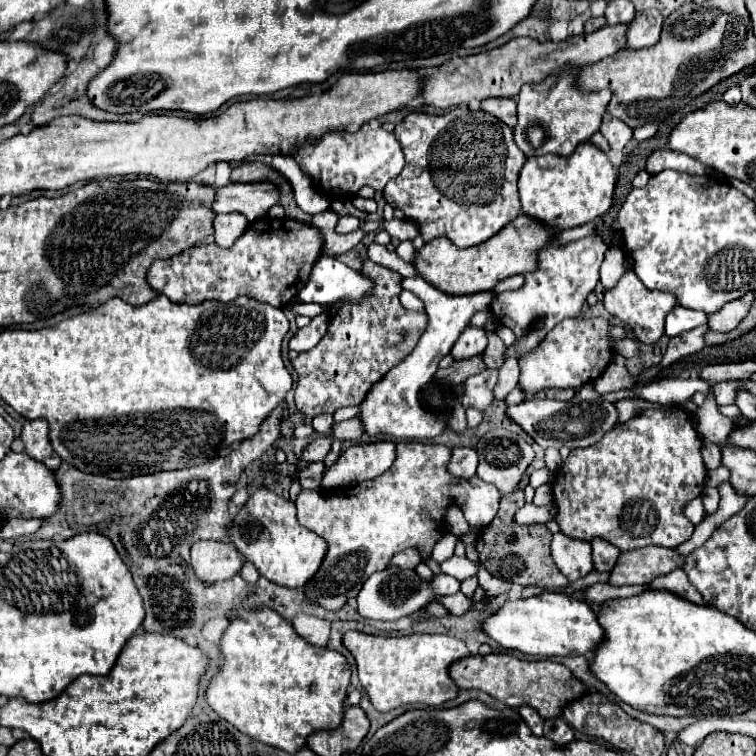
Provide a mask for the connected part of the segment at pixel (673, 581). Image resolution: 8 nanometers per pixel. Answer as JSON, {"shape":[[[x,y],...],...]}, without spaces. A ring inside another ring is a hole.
{"shape":[[[676,569],[672,573],[666,573],[662,577],[656,577],[654,583],[650,583],[650,589],[666,589],[666,591],[672,591],[692,603],[698,603],[698,605],[708,605],[704,601],[704,597],[698,593],[698,589],[688,581],[686,573],[682,569]]]}

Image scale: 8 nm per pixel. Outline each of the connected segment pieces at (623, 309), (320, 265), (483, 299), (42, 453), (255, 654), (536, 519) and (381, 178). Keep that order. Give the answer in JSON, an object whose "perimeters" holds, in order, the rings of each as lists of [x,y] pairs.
{"perimeters":[[[[626,271],[624,277],[618,281],[618,285],[610,291],[604,293],[604,309],[618,317],[634,335],[636,341],[640,343],[646,343],[646,345],[654,345],[658,343],[658,339],[664,335],[664,319],[666,315],[676,307],[676,297],[672,293],[666,293],[666,291],[650,291],[642,285],[642,281],[638,281],[636,273],[630,273]]],[[[320,255],[312,267],[308,283],[298,293],[298,297],[304,303],[320,303],[320,305],[332,305],[336,301],[358,303],[372,289],[374,283],[370,277],[350,269],[336,257]]],[[[410,277],[400,281],[402,289],[412,291],[416,297],[422,297],[426,305],[428,315],[428,327],[422,333],[418,345],[414,351],[394,369],[388,371],[388,375],[374,385],[374,389],[368,393],[366,401],[360,405],[360,417],[364,421],[366,433],[386,433],[398,439],[434,439],[440,435],[440,421],[442,429],[446,427],[444,417],[434,415],[432,411],[424,409],[418,401],[418,393],[424,385],[428,385],[434,379],[434,373],[438,371],[438,363],[444,355],[450,353],[452,345],[456,343],[458,335],[470,325],[470,317],[476,311],[488,311],[492,303],[492,293],[478,293],[478,295],[448,295],[422,277]]],[[[38,419],[38,421],[26,421],[20,439],[22,439],[22,443],[26,447],[26,453],[30,457],[34,457],[36,461],[44,463],[52,471],[60,467],[62,459],[58,457],[58,453],[50,445],[48,423],[46,421],[42,421],[42,419]]],[[[238,609],[238,619],[230,621],[220,639],[220,651],[226,659],[220,673],[208,685],[206,701],[222,719],[250,739],[278,747],[286,753],[298,753],[306,745],[308,735],[336,729],[342,723],[344,701],[352,675],[346,657],[328,647],[318,649],[310,645],[294,631],[292,623],[280,617],[274,609]]],[[[526,503],[522,509],[516,511],[514,515],[514,523],[520,525],[530,525],[530,523],[546,523],[554,517],[554,505],[546,505],[546,507],[536,507],[532,503]]],[[[368,123],[356,133],[328,133],[316,145],[306,145],[292,157],[302,165],[302,169],[306,169],[306,173],[314,179],[314,183],[320,185],[322,191],[328,191],[330,199],[348,197],[348,193],[352,197],[362,185],[384,189],[386,183],[398,177],[404,167],[404,153],[396,137],[382,127],[374,129]]]]}

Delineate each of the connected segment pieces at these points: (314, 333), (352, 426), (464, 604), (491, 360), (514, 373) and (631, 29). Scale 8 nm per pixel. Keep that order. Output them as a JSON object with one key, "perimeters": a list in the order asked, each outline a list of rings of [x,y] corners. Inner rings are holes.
{"perimeters":[[[[326,313],[314,317],[306,327],[302,327],[302,329],[296,331],[296,335],[288,343],[290,349],[294,349],[298,353],[312,349],[324,337],[324,333],[328,329],[328,323],[330,323],[330,317]]],[[[352,417],[348,421],[340,421],[340,423],[334,423],[332,425],[332,437],[334,439],[342,439],[342,441],[372,441],[372,439],[378,439],[376,437],[368,437],[360,425],[360,417]]],[[[462,591],[450,596],[436,597],[436,601],[440,601],[450,613],[464,613],[468,607],[472,607],[472,601]]],[[[488,331],[488,347],[482,353],[484,363],[490,369],[498,369],[504,363],[504,357],[506,357],[506,345],[504,345],[504,341],[494,331]]],[[[510,357],[498,369],[498,383],[494,387],[494,397],[504,399],[516,385],[518,385],[518,361],[516,361],[516,357]]],[[[646,9],[628,25],[626,47],[632,47],[632,49],[652,47],[658,43],[660,31],[662,31],[662,15],[658,13],[658,9]]]]}

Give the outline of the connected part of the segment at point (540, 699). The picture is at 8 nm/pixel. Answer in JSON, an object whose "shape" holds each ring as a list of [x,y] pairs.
{"shape":[[[492,653],[486,657],[470,655],[450,667],[450,677],[460,689],[480,689],[508,707],[532,705],[544,719],[562,715],[566,703],[586,695],[586,687],[570,673],[568,667],[554,661],[524,661],[512,655]]]}

